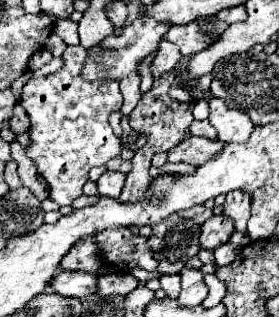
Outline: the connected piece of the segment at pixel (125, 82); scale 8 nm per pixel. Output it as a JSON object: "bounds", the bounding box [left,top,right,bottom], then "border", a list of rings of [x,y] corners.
{"bounds":[83,19,169,115],"border":[[[135,19],[129,27],[123,27],[123,31],[119,35],[109,35],[97,47],[87,51],[87,59],[83,63],[83,79],[87,79],[87,81],[93,81],[93,79],[119,81],[121,93],[125,99],[121,113],[129,115],[141,99],[141,93],[139,93],[141,75],[139,75],[137,67],[141,65],[141,61],[145,57],[149,57],[157,49],[157,45],[159,45],[161,37],[167,33],[167,29],[169,29],[169,23],[155,23],[153,19]]]}

